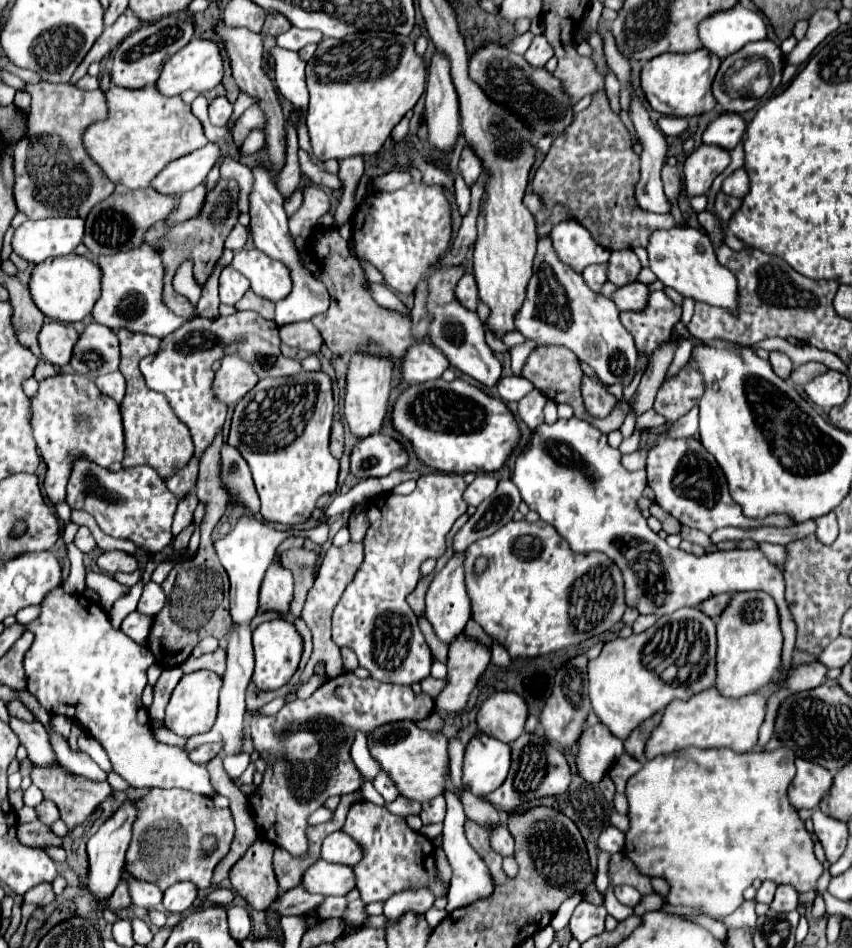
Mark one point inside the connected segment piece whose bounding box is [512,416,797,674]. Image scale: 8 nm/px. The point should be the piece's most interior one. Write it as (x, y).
(569, 474)

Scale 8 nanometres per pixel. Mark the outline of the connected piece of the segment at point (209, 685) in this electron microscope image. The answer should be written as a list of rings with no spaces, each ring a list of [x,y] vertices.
[[[198,670],[192,674],[182,676],[178,686],[172,692],[172,698],[166,706],[166,718],[164,724],[168,730],[172,730],[178,736],[194,736],[204,734],[212,728],[216,714],[218,714],[218,692],[222,688],[222,678],[210,670]]]

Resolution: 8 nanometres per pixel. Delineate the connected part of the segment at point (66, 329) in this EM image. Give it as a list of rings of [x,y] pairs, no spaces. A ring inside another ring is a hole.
[[[46,320],[38,336],[42,356],[56,366],[66,366],[70,362],[76,340],[76,328],[72,324],[64,324],[58,320]]]

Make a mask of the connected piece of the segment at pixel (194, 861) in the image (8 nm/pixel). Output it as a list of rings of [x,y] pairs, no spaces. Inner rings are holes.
[[[152,788],[134,806],[136,806],[136,820],[132,824],[132,842],[126,852],[126,872],[136,880],[156,884],[160,890],[166,890],[180,880],[194,882],[202,892],[208,890],[212,886],[214,866],[226,856],[230,842],[234,838],[234,820],[232,820],[230,808],[216,808],[212,798],[192,794],[182,788],[170,788],[170,790]],[[206,836],[216,838],[216,850],[212,850],[210,854],[202,852],[202,840]]]

